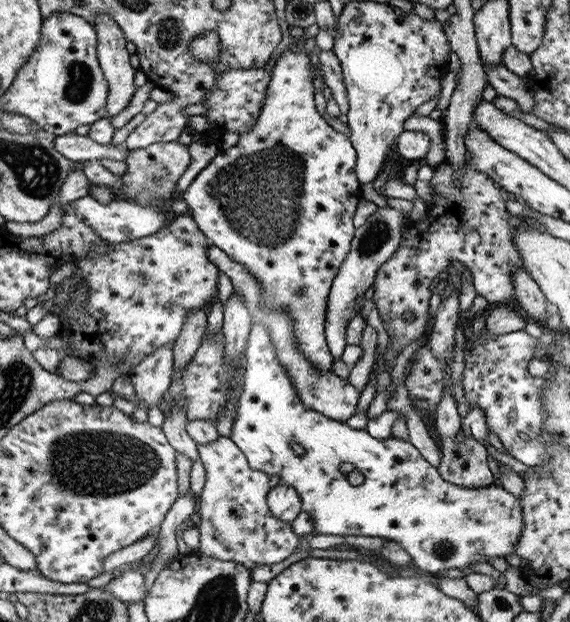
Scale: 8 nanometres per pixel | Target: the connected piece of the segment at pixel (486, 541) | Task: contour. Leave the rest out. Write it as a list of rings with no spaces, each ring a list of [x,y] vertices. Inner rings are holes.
[[[253,323],[250,325],[250,331],[248,332],[247,342],[244,350],[244,376],[242,377],[242,390],[238,398],[238,404],[236,406],[236,416],[233,420],[232,427],[229,434],[229,440],[233,442],[233,445],[244,455],[247,464],[253,469],[259,472],[264,472],[268,476],[275,474],[278,476],[278,480],[283,484],[290,486],[297,494],[301,503],[301,511],[311,515],[311,521],[313,521],[314,533],[316,534],[332,534],[333,536],[375,536],[379,538],[387,538],[389,541],[395,541],[401,545],[401,548],[410,556],[412,563],[430,573],[445,572],[449,568],[458,568],[463,570],[466,566],[473,562],[484,562],[487,558],[505,558],[507,554],[511,554],[516,549],[517,541],[522,531],[521,525],[521,508],[520,502],[510,492],[503,490],[501,487],[496,487],[491,484],[489,486],[478,486],[477,488],[463,488],[457,484],[449,484],[443,480],[438,473],[438,470],[431,466],[421,454],[409,444],[401,440],[396,440],[390,437],[387,440],[374,440],[367,434],[365,430],[355,431],[353,428],[346,426],[345,423],[341,423],[335,420],[330,420],[319,414],[319,412],[313,412],[303,408],[301,400],[297,398],[297,393],[293,384],[289,382],[289,376],[287,372],[283,372],[284,368],[282,364],[276,359],[274,353],[274,346],[272,345],[268,330],[261,323]],[[297,444],[303,448],[302,454],[295,454],[291,450],[291,445]],[[343,462],[349,462],[352,464],[353,469],[357,472],[361,472],[363,475],[363,481],[360,485],[352,486],[347,483],[346,475],[340,473],[339,466]]]

